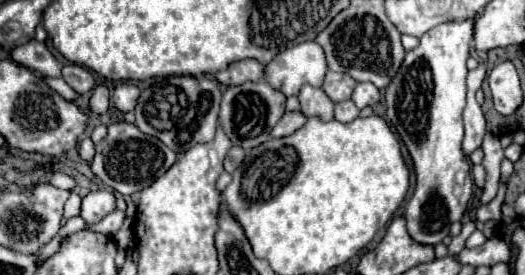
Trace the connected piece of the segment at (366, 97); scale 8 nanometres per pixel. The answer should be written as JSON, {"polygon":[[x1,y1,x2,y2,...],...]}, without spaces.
{"polygon":[[361,82,357,84,357,88,353,90,353,102,357,104,357,108,365,108,365,106,373,106,381,100,381,92,375,84,371,82]]}

